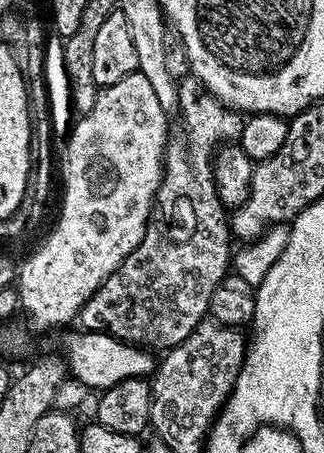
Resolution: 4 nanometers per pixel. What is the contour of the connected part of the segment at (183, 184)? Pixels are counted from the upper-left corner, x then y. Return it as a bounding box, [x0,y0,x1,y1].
[79,73,245,349]

